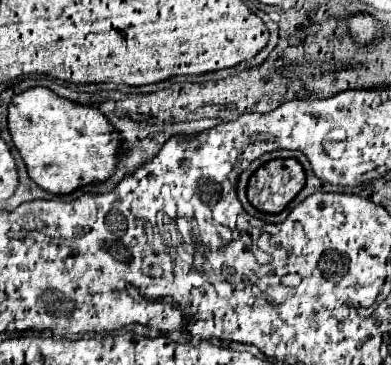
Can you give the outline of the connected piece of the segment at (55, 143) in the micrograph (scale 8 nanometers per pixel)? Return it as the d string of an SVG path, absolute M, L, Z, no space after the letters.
M44 87L28 89L12 99L10 113L8 113L8 129L10 129L16 149L20 151L28 167L30 179L38 187L54 195L70 195L84 185L108 181L116 171L118 151L122 149L122 143L124 143L122 135L112 127L112 123L104 117L102 111L90 105L80 105L68 99L62 99L54 91L44 89Z

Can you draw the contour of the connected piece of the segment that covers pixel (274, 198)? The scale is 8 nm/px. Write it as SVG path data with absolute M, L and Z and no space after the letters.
M272 159L250 177L248 199L264 213L280 213L302 191L304 169L296 159Z

